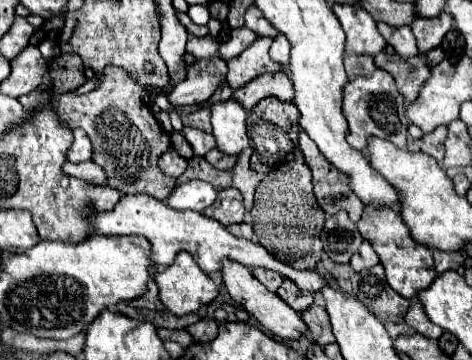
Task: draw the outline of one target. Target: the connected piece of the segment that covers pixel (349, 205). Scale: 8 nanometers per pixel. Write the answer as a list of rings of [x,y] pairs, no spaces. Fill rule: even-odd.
[[[300,131],[300,149],[312,171],[316,199],[324,213],[336,215],[336,211],[344,209],[354,221],[358,221],[364,211],[364,205],[360,203],[360,199],[356,199],[356,195],[348,191],[348,179],[344,179],[344,175],[340,175],[340,171],[336,171],[324,159],[324,155],[320,155],[316,143],[312,143],[312,139],[304,131]]]

